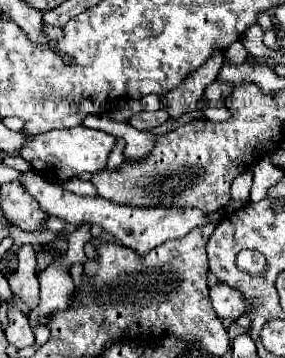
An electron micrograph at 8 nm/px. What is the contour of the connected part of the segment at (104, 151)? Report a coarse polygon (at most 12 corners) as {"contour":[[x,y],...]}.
{"contour":[[35,134],[19,154],[47,180],[103,170],[115,136]]}

